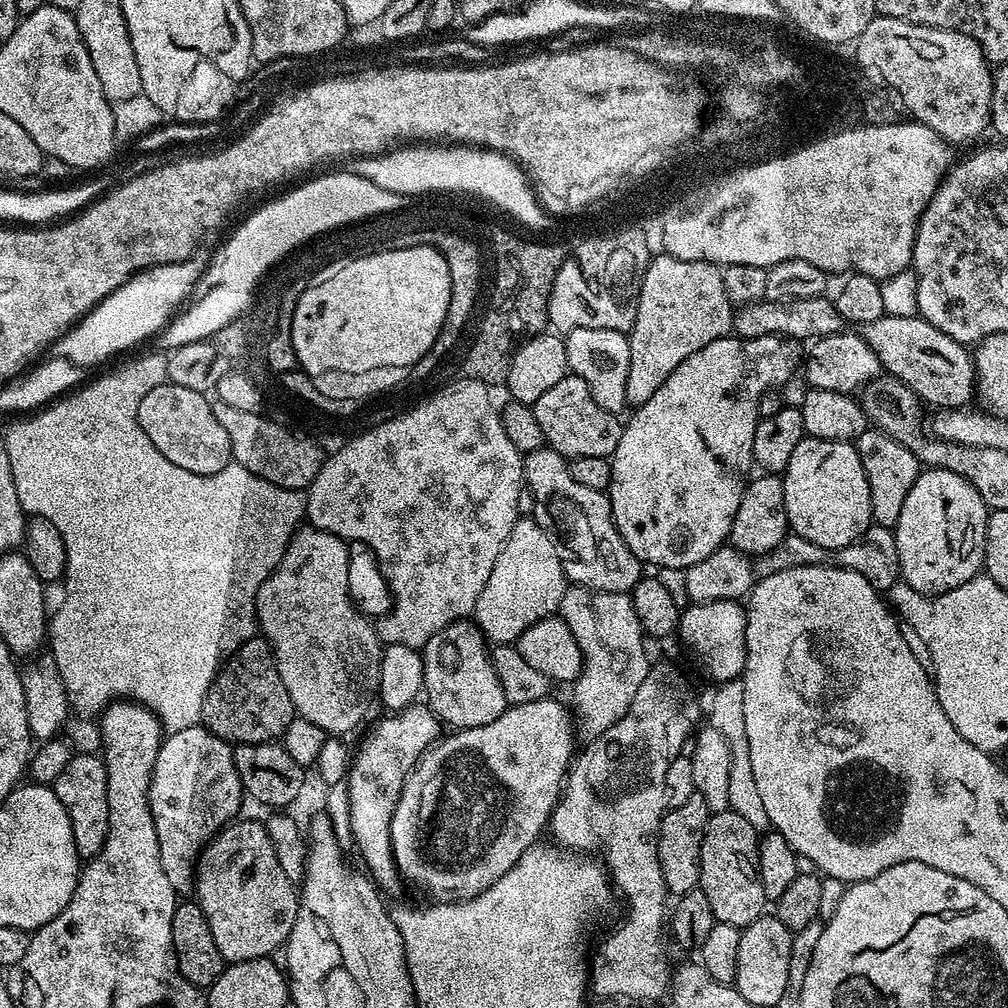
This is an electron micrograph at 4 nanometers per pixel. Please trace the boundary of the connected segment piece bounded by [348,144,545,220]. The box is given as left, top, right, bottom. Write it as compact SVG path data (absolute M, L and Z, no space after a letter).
M406 144L375 156L351 157L348 168L352 174L370 179L376 186L403 196L408 196L411 190L424 188L460 188L480 192L496 200L518 218L524 216L534 220L534 214L545 212L533 194L523 168L515 159L492 149L473 148L471 145L430 145Z

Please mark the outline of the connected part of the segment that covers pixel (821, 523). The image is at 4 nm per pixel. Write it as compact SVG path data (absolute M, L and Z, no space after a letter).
M805 435L782 473L788 527L820 548L850 546L873 526L870 486L855 443Z

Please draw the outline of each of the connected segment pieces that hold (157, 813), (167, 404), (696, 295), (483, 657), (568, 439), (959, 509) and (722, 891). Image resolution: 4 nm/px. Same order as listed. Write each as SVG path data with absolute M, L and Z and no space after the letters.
M197 726L165 735L158 750L148 797L154 830L158 830L162 870L177 894L193 891L196 862L204 847L241 815L240 803L246 800L246 793L232 749L227 740Z
M169 382L154 386L138 406L138 422L142 430L146 430L150 442L182 470L209 476L233 463L230 437L222 430L218 418L214 418L212 400L203 392Z
M667 254L659 255L649 259L634 326L627 333L630 346L630 374L626 374L628 406L645 404L686 357L733 331L734 304L726 298L726 290L722 290L720 268L704 260L676 260Z
M465 618L448 624L443 631L431 636L422 649L424 659L423 691L428 694L427 707L436 713L445 725L453 724L453 729L477 728L494 722L509 707L506 694L502 690L502 682L498 682L498 674L490 659L490 648L480 630L480 625Z
M571 374L564 376L562 382L557 382L555 386L550 386L550 390L546 390L546 394L542 394L542 398L535 400L530 407L542 428L545 445L568 460L611 458L624 433L621 417L602 410L602 406L594 402L590 386L586 386L582 378Z
M929 467L921 471L914 486L910 486L910 494L906 494L902 518L898 518L894 529L894 556L898 561L899 575L924 596L941 596L981 575L989 511L978 490L966 478L942 468Z
M725 810L709 815L700 847L700 889L705 892L717 924L729 924L741 930L765 915L766 897L758 870L760 836L742 815Z

